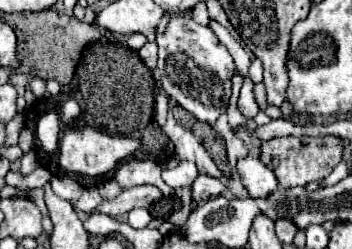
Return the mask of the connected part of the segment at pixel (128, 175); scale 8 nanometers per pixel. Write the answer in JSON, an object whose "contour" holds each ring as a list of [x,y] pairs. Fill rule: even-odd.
{"contour":[[[130,158],[130,160],[126,160],[124,164],[118,166],[114,178],[118,180],[122,190],[140,186],[140,184],[154,184],[164,192],[164,197],[174,197],[176,196],[176,191],[164,184],[164,180],[160,176],[162,170],[163,167],[157,162],[152,162],[152,160]]]}

